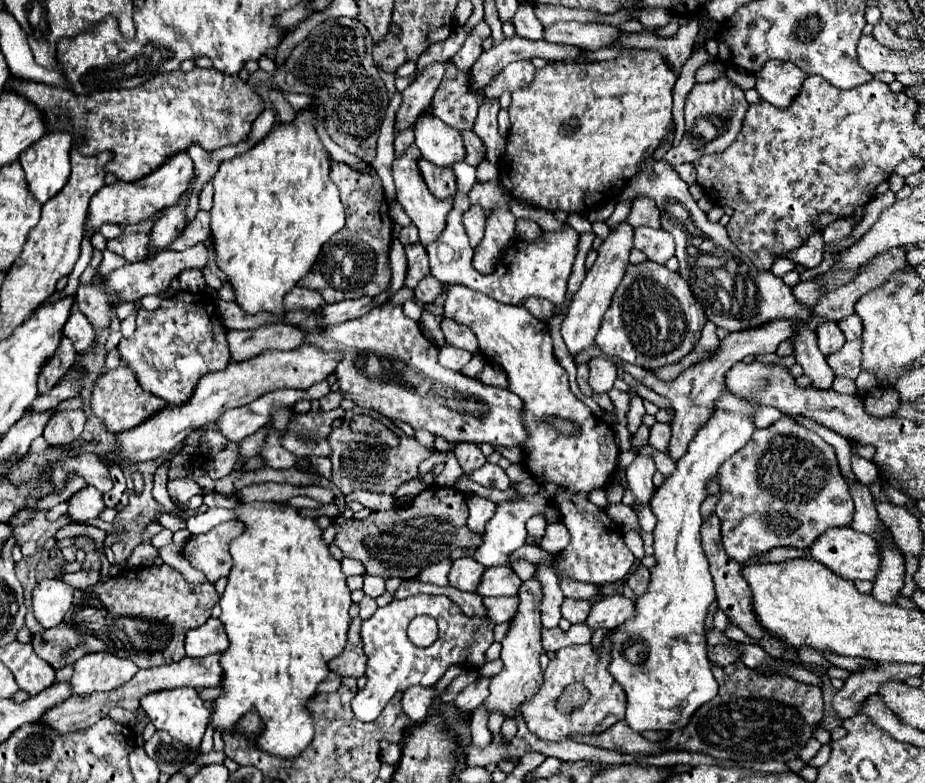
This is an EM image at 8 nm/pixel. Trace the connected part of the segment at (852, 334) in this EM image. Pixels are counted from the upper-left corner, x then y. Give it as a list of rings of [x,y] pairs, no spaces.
[[[856,314],[844,318],[838,322],[840,330],[844,332],[846,340],[856,340],[856,338],[862,338],[862,324],[860,324],[860,318]]]

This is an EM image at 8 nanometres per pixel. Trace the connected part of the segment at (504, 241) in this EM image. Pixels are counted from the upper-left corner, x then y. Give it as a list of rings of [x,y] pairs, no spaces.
[[[486,210],[488,224],[486,234],[474,250],[474,264],[479,264],[479,272],[490,274],[494,272],[502,250],[514,242],[514,224],[516,218],[508,210]]]

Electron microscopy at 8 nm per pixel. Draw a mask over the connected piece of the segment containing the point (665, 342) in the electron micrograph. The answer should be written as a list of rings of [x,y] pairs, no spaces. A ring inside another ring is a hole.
[[[646,260],[626,268],[624,280],[620,282],[596,334],[596,346],[604,354],[620,356],[630,364],[654,372],[660,366],[682,360],[696,346],[704,324],[706,314],[700,304],[696,304],[686,280],[664,264],[660,266]]]

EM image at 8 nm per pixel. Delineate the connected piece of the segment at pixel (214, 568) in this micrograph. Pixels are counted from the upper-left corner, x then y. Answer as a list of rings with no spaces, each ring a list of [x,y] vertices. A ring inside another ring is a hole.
[[[238,520],[222,522],[222,526],[215,526],[208,533],[192,536],[182,554],[194,564],[194,568],[206,574],[208,582],[214,584],[218,578],[226,578],[230,574],[232,556],[228,548],[230,542],[242,534],[242,530],[244,526]]]

